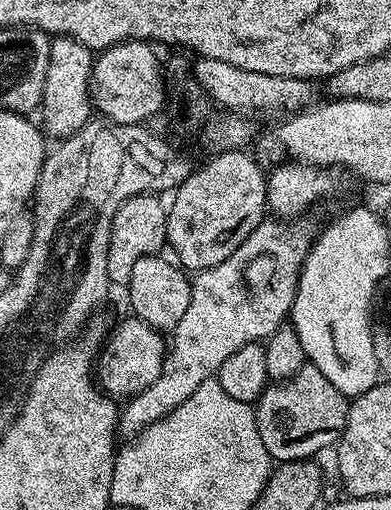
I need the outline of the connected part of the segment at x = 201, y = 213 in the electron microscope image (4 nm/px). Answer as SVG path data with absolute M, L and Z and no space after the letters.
M242 149L218 151L213 156L211 161L191 171L188 179L173 190L171 201L168 201L166 245L177 264L187 271L224 263L224 259L256 231L268 213L264 169L262 173L261 167Z

